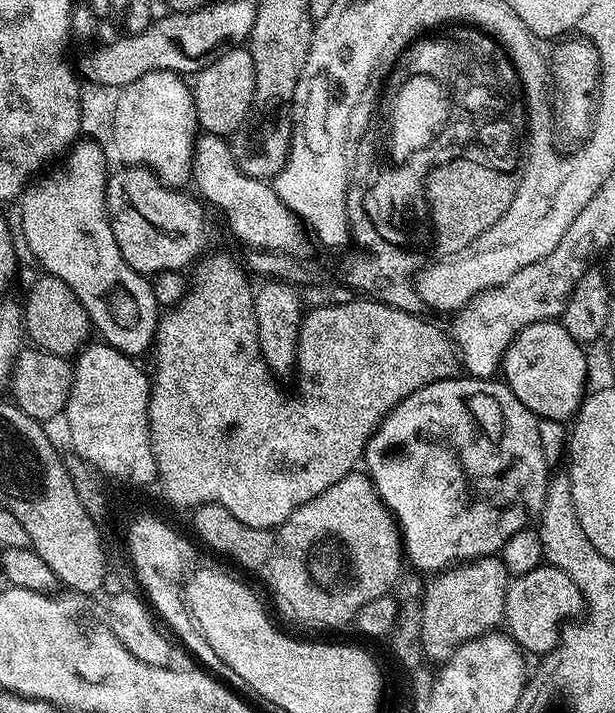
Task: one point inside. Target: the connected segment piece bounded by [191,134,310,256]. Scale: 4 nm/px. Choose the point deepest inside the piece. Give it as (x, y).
(251, 207)

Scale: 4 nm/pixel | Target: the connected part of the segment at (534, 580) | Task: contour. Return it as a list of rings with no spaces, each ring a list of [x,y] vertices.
[[[545,562],[534,570],[509,579],[503,623],[508,624],[507,635],[511,636],[525,653],[547,654],[560,640],[562,625],[575,621],[584,611],[584,599],[578,586],[574,586],[574,582],[570,582],[568,575],[562,574],[562,570]]]

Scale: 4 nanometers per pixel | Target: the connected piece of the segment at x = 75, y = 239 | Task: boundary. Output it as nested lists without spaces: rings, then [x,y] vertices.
[[[77,139],[63,159],[55,165],[57,168],[53,172],[45,171],[39,178],[33,179],[20,193],[18,197],[20,230],[18,228],[18,232],[32,251],[35,263],[41,264],[41,269],[45,273],[62,278],[63,282],[66,282],[66,285],[70,286],[77,295],[78,302],[85,307],[86,314],[89,315],[91,327],[97,333],[100,331],[99,339],[124,356],[140,358],[147,348],[149,351],[153,347],[156,338],[158,303],[153,281],[145,273],[135,272],[130,262],[122,258],[122,250],[118,250],[118,242],[114,242],[114,230],[110,230],[106,202],[110,163],[105,156],[105,149],[100,144],[98,146],[94,141],[84,139]]]

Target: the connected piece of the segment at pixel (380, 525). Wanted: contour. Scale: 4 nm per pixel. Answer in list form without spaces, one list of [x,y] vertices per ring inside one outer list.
[[[351,470],[321,493],[309,497],[304,504],[293,509],[275,533],[272,556],[267,562],[266,573],[268,572],[268,584],[272,587],[273,594],[276,595],[276,608],[286,619],[297,620],[300,624],[309,624],[312,628],[340,628],[343,624],[351,625],[356,619],[358,610],[362,610],[366,602],[379,596],[389,595],[392,584],[402,571],[400,560],[402,564],[402,537],[396,521],[392,518],[392,513],[380,501],[380,495],[377,494],[376,487],[372,485],[371,478],[363,471]]]

